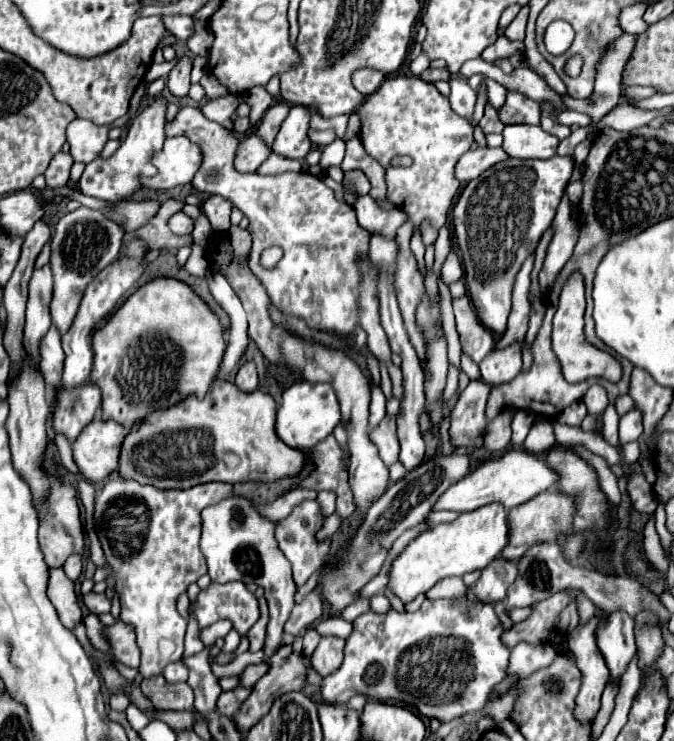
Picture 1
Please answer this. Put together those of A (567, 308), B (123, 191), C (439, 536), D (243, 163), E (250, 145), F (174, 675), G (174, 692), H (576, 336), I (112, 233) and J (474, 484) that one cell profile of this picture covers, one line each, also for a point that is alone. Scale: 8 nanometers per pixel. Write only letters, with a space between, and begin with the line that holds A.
A H
B
C
D E
F
G
I
J

